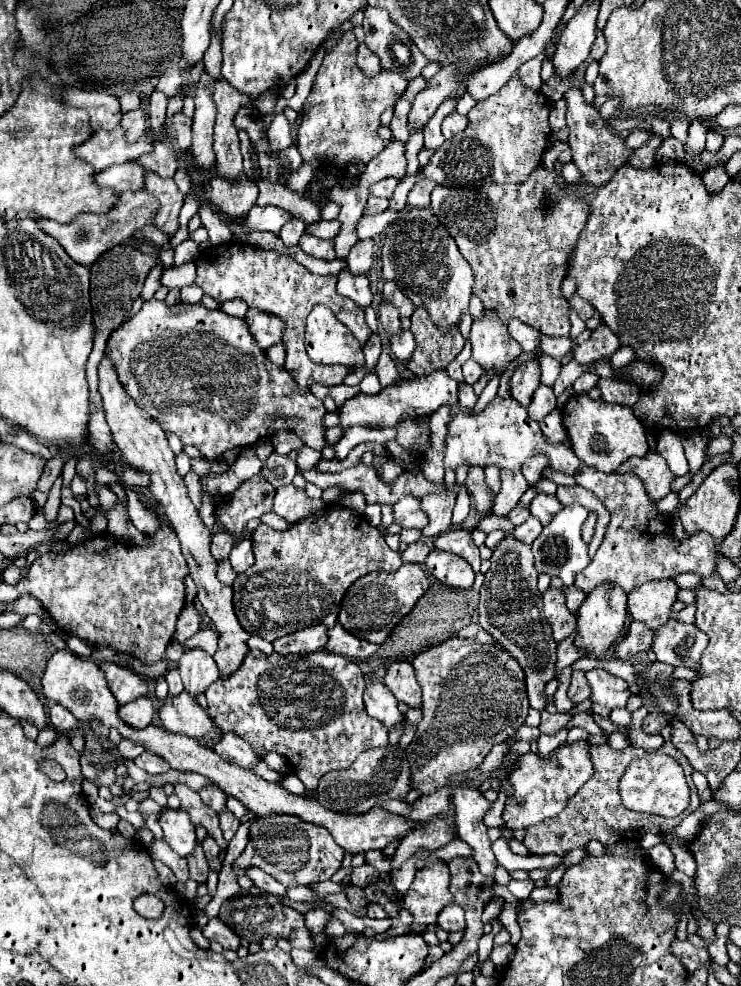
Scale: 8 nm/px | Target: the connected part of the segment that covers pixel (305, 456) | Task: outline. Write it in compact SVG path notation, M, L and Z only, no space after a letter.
M303 446L299 452L297 452L297 464L301 470L311 470L317 466L317 462L321 460L321 452L313 450L313 448L307 448Z

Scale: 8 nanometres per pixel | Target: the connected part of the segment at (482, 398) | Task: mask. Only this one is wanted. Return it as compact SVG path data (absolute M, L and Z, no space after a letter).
M495 376L491 379L482 393L479 395L479 398L475 404L473 411L475 413L481 412L485 407L497 396L498 387L500 385L500 376Z

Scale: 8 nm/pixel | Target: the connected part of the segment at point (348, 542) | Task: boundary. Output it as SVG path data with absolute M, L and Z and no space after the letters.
M327 504L317 512L311 512L305 520L299 520L297 524L291 524L289 530L273 530L267 524L259 524L257 530L251 534L253 538L253 552L255 552L255 564L237 574L233 582L233 606L235 616L241 622L241 626L249 634L257 634L267 642L273 642L285 634L303 630L307 626L325 624L327 628L333 628L337 624L339 604L347 588L361 576L381 570L381 572L395 572L401 568L401 554L391 550L385 544L383 534L369 524L365 516L353 516L349 508L337 508L337 504Z

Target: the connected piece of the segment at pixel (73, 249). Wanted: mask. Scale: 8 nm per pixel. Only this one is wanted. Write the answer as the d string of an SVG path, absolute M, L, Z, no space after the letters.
M145 190L123 192L119 194L117 204L107 214L81 214L75 222L67 226L61 226L53 220L37 220L37 226L49 236L53 236L65 248L65 252L73 260L77 260L77 264L91 266L97 260L97 256L107 252L107 248L113 248L125 242L127 238L131 238L133 232L141 230L145 224L153 224L153 216L157 214L157 208L159 208L157 198L151 192L145 192Z

